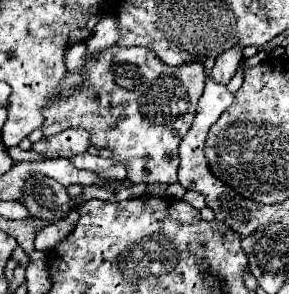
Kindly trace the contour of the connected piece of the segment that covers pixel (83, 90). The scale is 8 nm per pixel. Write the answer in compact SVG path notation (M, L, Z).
M106 48L98 54L84 54L86 78L78 72L66 72L60 90L42 108L44 138L60 134L66 128L84 128L90 132L90 144L110 148L112 162L124 164L130 182L174 184L178 174L178 146L192 126L198 98L204 92L204 64L166 66L146 48Z

